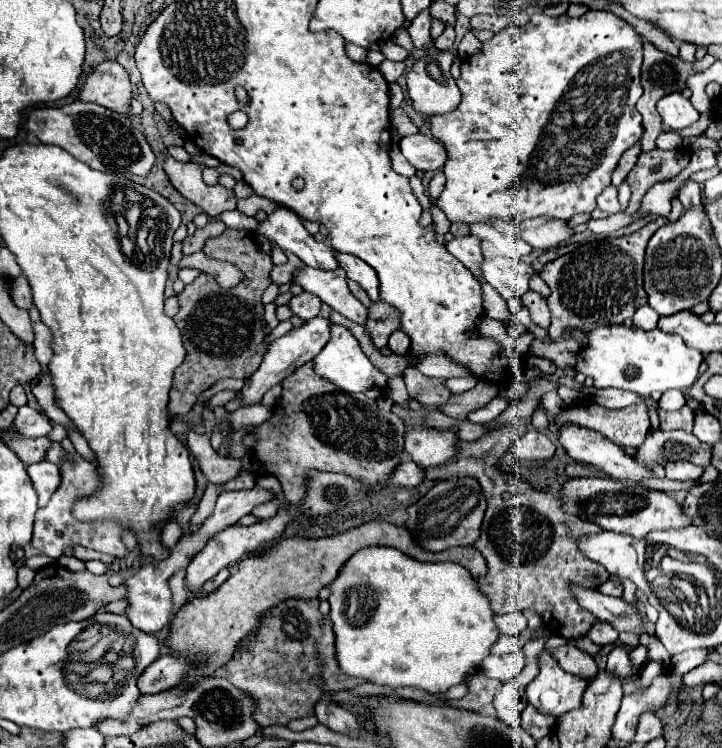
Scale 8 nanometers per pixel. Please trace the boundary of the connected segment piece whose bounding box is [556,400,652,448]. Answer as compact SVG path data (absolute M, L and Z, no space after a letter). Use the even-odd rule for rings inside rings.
M584 400L580 404L568 406L566 410L562 410L556 416L556 424L564 424L564 422L574 422L578 426L584 426L600 432L602 436L606 436L608 440L622 448L636 448L644 442L646 434L650 432L650 414L648 414L648 406L638 404L638 406L630 406L624 410L608 410L597 404L590 404L590 400Z

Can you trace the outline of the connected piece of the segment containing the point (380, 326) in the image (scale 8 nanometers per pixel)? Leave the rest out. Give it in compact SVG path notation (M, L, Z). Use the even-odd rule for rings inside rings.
M376 302L368 308L368 320L364 324L376 348L384 348L388 344L388 336L398 328L398 312L386 302Z

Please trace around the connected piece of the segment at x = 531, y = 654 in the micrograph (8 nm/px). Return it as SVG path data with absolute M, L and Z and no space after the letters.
M532 638L530 642L526 642L524 656L528 656L528 664L520 674L504 682L496 692L496 698L494 698L496 718L506 722L512 728L520 726L520 714L528 704L526 686L536 678L536 652L542 652L544 644L546 644L544 638Z

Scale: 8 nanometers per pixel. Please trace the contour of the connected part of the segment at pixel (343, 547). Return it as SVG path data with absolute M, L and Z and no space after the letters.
M384 520L366 522L358 528L352 528L348 532L330 538L282 540L278 546L274 546L270 552L262 556L244 558L218 590L210 592L204 598L192 598L182 608L176 610L176 616L170 626L170 644L174 654L184 654L184 656L196 654L208 658L208 664L204 668L194 670L186 678L186 684L210 676L218 666L226 664L232 658L232 650L236 650L240 640L244 640L248 634L252 634L252 630L258 628L262 614L266 610L274 608L286 598L298 598L298 600L316 598L320 588L328 586L336 578L342 564L352 554L368 546L392 546L408 556L414 556L416 560L426 560L426 562L456 562L462 564L466 570L472 570L474 576L482 576L486 572L486 560L476 548L450 548L432 554L418 548L404 526L394 526Z

